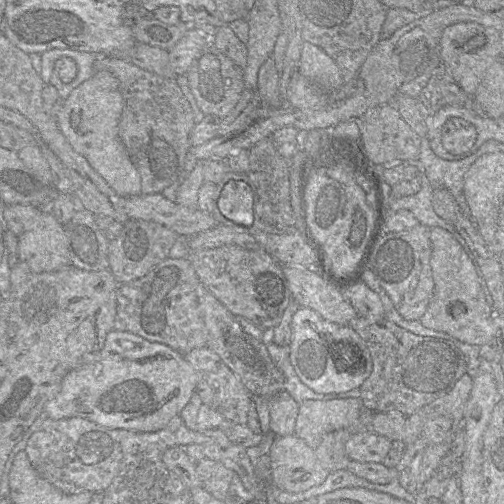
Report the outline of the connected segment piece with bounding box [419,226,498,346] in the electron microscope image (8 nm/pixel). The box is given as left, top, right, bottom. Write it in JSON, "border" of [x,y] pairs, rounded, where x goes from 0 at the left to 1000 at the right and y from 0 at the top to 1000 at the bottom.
{"border":[[[855,452],[853,474],[861,579],[833,639],[847,651],[883,659],[915,679],[946,687],[966,681],[988,665],[988,649],[982,617],[974,613],[966,583],[952,563],[938,516],[901,466],[881,452]]]}

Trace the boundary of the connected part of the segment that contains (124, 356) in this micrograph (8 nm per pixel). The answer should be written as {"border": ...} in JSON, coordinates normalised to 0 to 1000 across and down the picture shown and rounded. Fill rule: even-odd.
{"border":[[[220,655],[202,694],[171,702],[163,718],[127,748],[113,782],[87,806],[87,817],[105,833],[161,827],[216,851],[310,857],[357,823],[387,778],[393,756],[393,740],[363,702],[264,661]]]}

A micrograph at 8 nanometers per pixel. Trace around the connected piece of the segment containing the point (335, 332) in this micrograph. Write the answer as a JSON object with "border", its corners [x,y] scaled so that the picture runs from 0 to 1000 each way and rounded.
{"border":[[[595,609],[577,639],[575,716],[593,752],[635,782],[681,780],[712,772],[730,750],[706,738],[696,722],[710,720],[712,690],[728,696],[714,665],[692,645],[645,635],[627,617]]]}

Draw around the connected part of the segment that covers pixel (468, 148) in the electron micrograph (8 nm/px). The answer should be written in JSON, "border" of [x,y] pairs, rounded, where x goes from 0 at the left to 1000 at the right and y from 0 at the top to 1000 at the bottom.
{"border":[[[895,234],[877,254],[877,288],[903,313],[917,315],[938,306],[946,270],[940,248],[915,234]]]}

